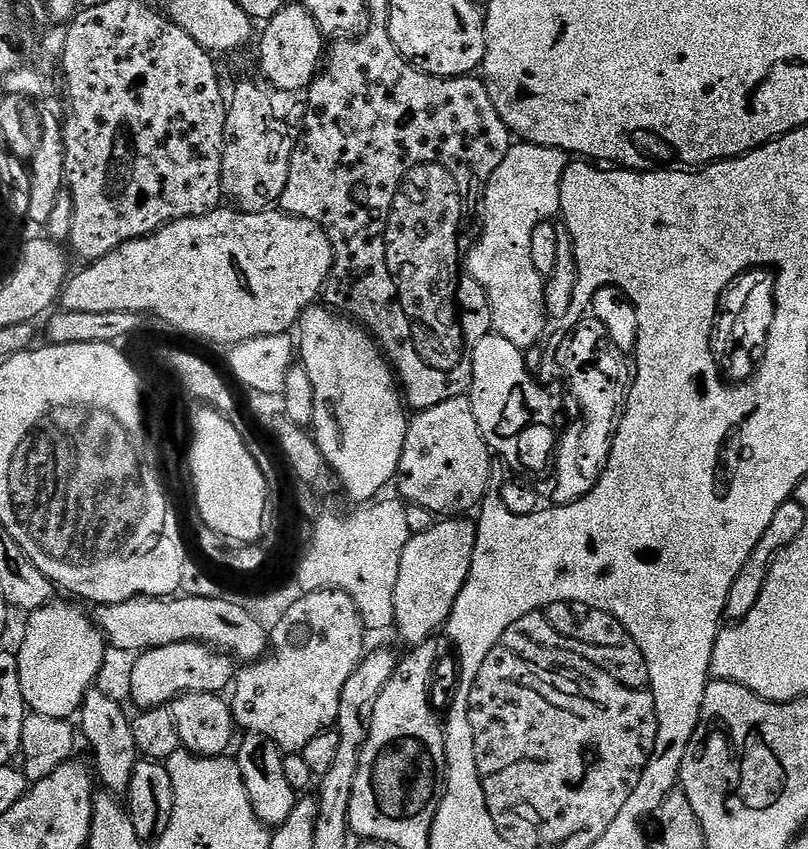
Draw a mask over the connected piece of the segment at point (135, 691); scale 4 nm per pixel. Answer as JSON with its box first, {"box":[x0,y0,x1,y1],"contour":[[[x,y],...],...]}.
{"box":[128,640,238,710],"contour":[[[194,640],[149,648],[133,660],[136,661],[133,662],[132,673],[128,676],[128,692],[137,704],[135,707],[140,710],[171,705],[176,697],[187,692],[223,693],[223,688],[233,687],[234,677],[238,672],[231,655]]]}

